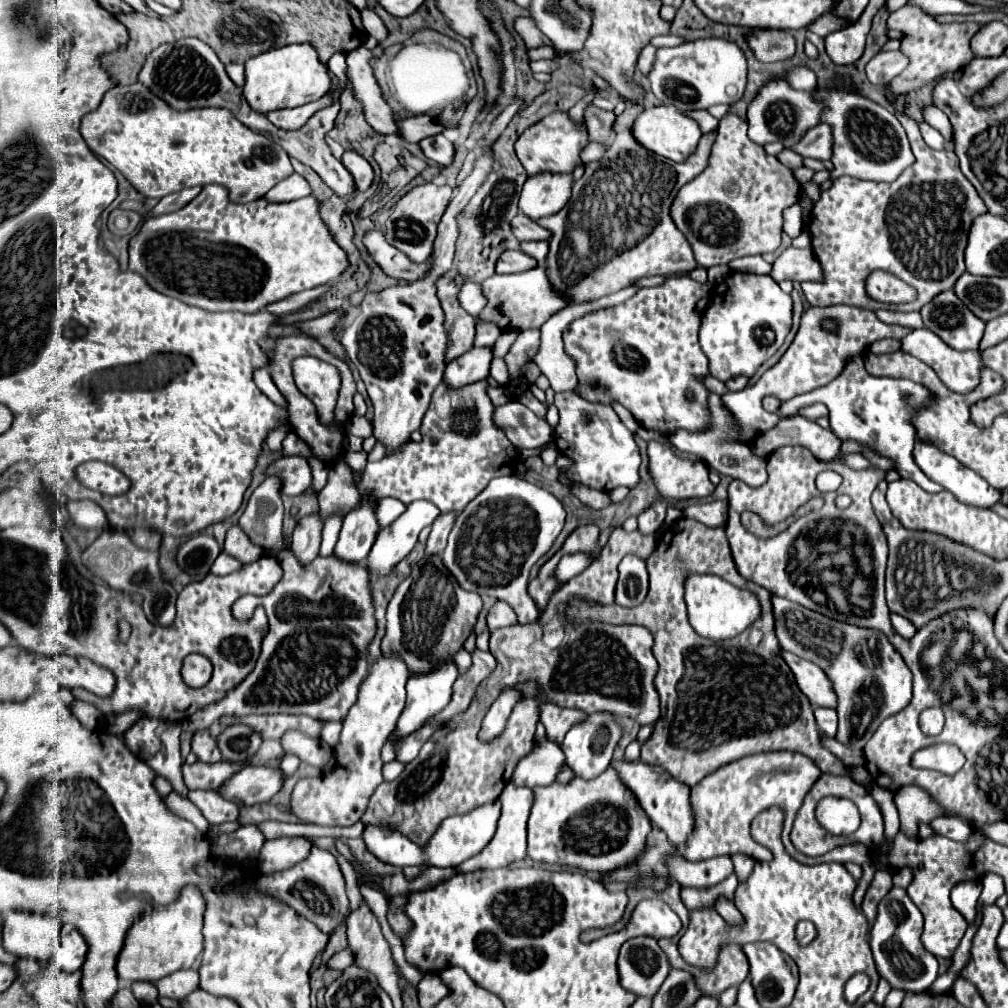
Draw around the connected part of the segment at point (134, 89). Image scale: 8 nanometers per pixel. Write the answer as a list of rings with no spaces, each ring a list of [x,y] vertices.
[[[141,84],[111,88],[99,108],[83,116],[81,134],[91,152],[113,164],[139,194],[161,198],[149,216],[175,212],[189,204],[201,192],[201,188],[189,186],[221,184],[229,190],[230,200],[239,204],[259,200],[265,194],[269,202],[291,202],[311,194],[307,180],[291,174],[293,166],[287,152],[265,136],[251,132],[231,112],[223,108],[177,112]]]

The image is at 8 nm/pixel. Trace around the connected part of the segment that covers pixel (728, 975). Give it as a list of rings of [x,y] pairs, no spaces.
[[[727,946],[719,954],[717,970],[711,974],[697,974],[693,976],[697,980],[697,986],[707,996],[719,996],[723,990],[731,986],[739,986],[749,974],[749,964],[739,946]]]

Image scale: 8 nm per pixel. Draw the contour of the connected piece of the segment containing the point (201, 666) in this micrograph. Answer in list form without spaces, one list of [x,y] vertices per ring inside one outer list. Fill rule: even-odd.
[[[191,654],[183,662],[183,680],[193,688],[204,686],[211,678],[213,666],[205,656]]]

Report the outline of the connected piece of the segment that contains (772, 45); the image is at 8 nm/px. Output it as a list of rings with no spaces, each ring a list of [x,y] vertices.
[[[755,30],[755,36],[749,36],[749,46],[761,62],[785,60],[795,54],[795,38],[789,32],[781,30]]]

